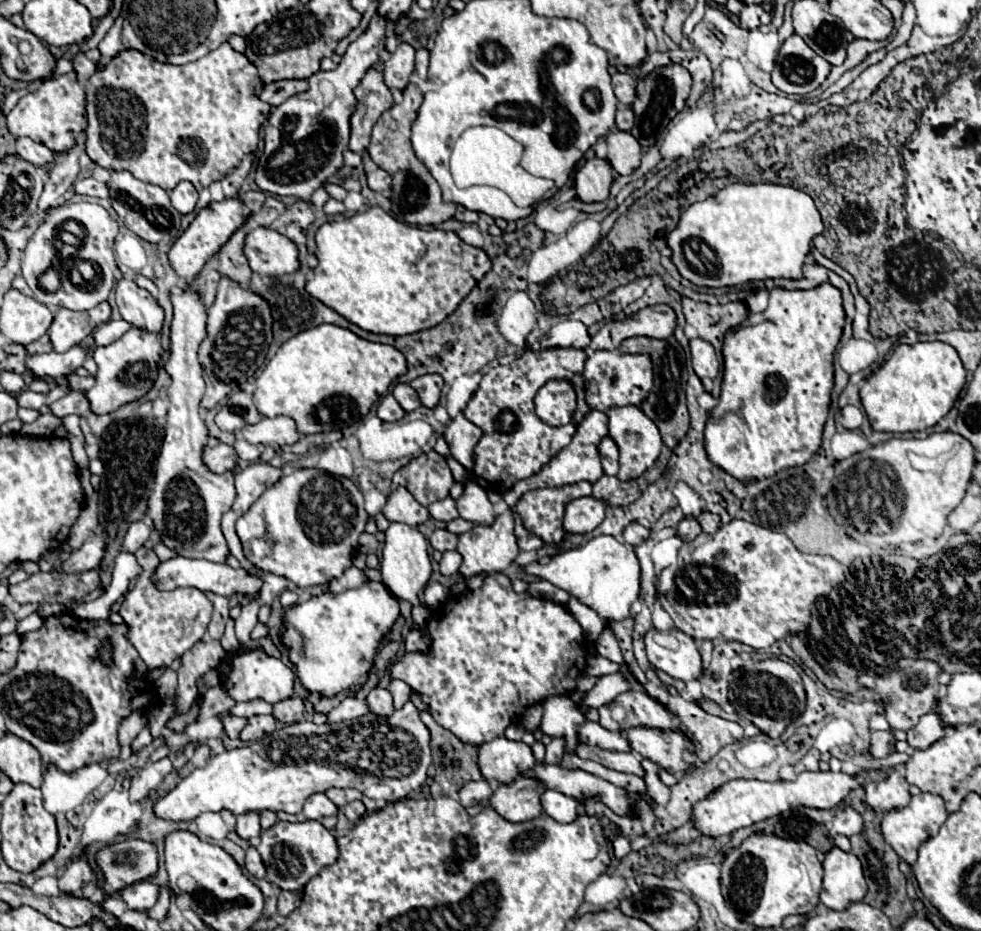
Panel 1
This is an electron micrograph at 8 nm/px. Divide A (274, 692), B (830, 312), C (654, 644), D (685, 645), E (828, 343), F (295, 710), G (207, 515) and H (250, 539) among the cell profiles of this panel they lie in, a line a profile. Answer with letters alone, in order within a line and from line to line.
A
B E
C D
F
G
H

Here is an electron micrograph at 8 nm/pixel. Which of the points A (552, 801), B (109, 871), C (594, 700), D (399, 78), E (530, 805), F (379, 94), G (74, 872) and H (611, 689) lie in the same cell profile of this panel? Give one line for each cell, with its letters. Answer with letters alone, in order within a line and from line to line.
A
B
C H
D
E
F
G

